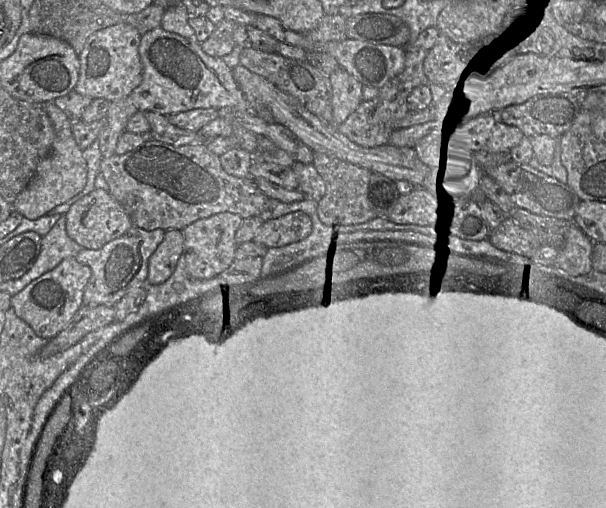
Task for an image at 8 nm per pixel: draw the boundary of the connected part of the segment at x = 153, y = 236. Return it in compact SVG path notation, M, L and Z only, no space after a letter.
M133 225L121 237L108 242L100 249L83 248L75 258L92 270L92 276L84 291L83 305L114 306L129 289L148 283L149 258L164 236L164 229L148 231Z

